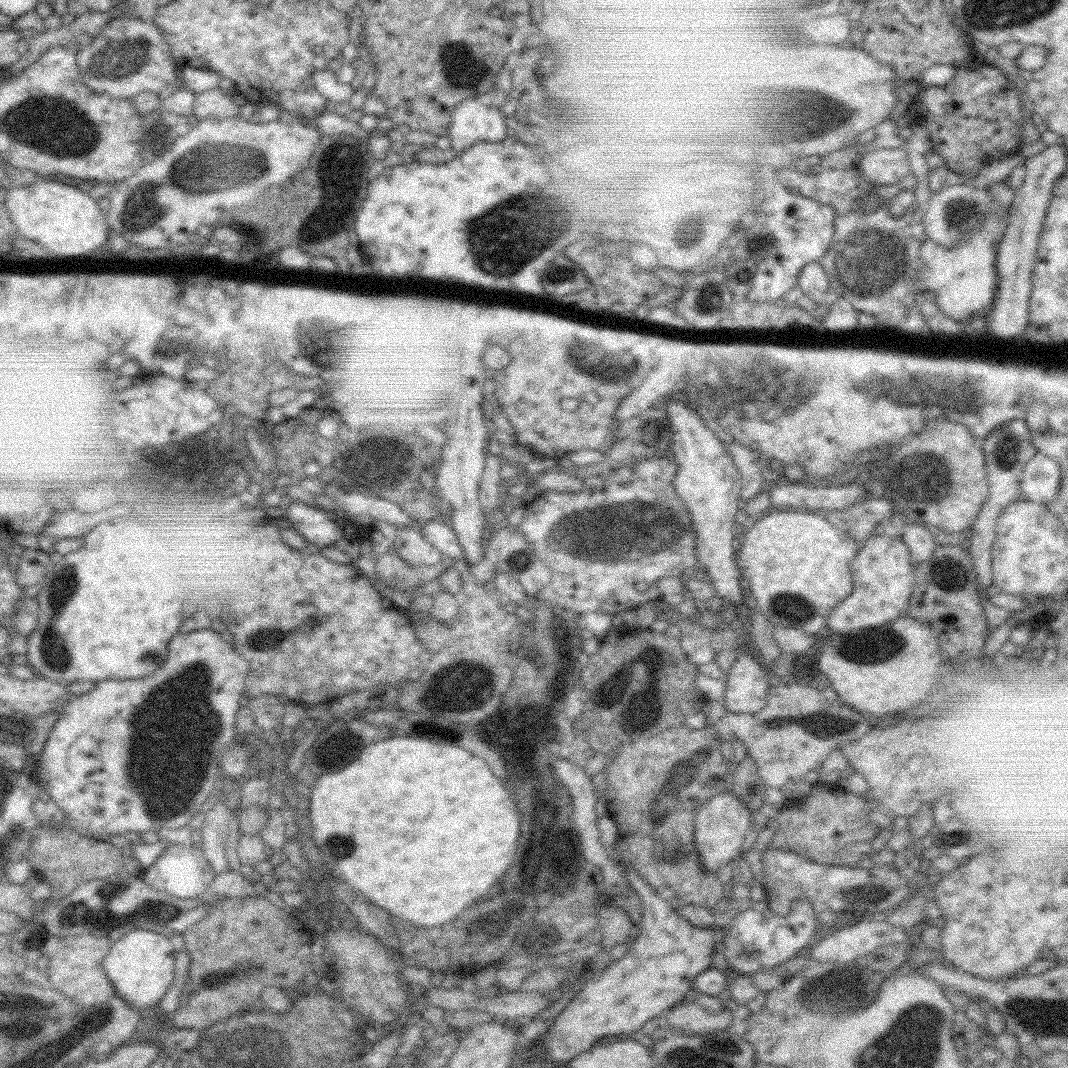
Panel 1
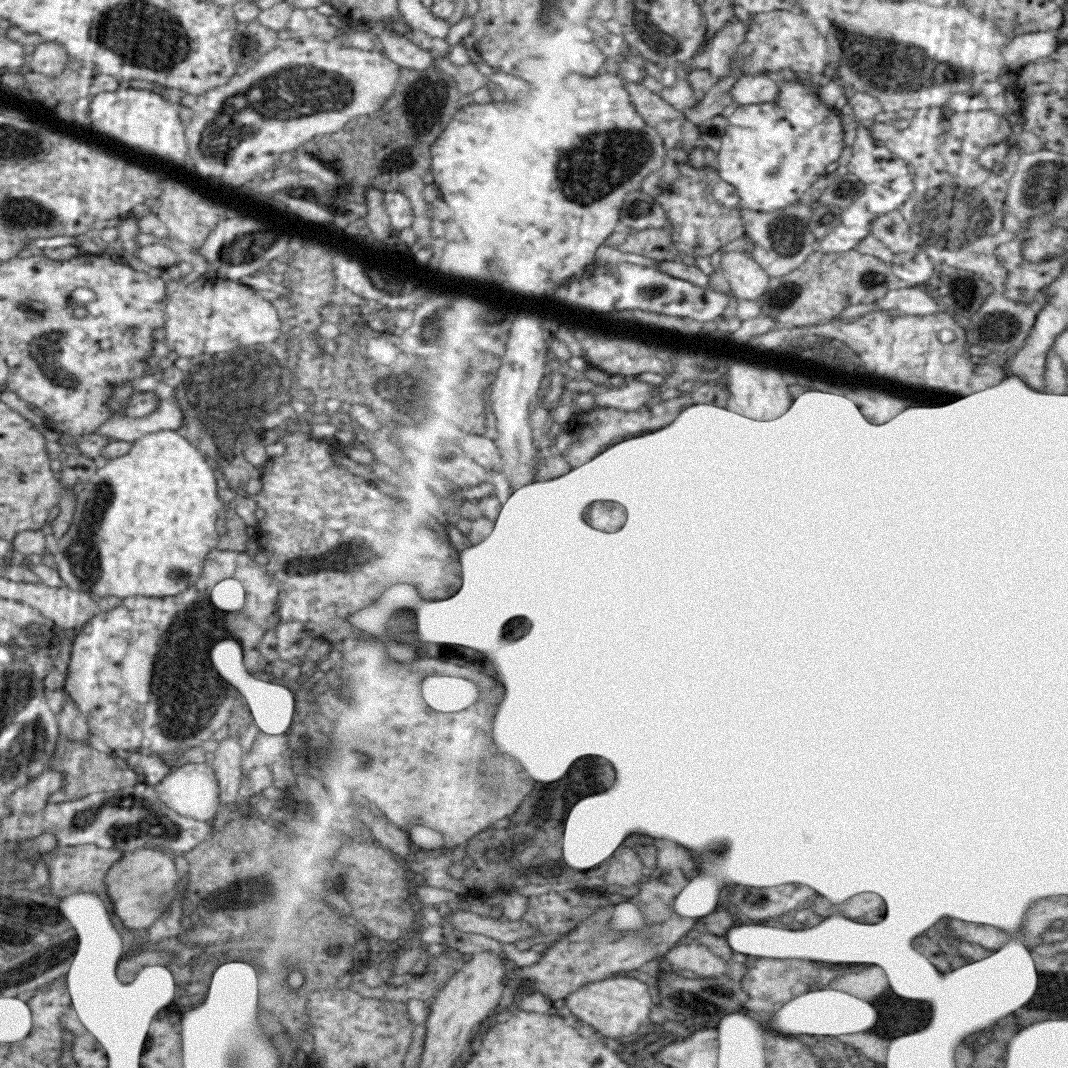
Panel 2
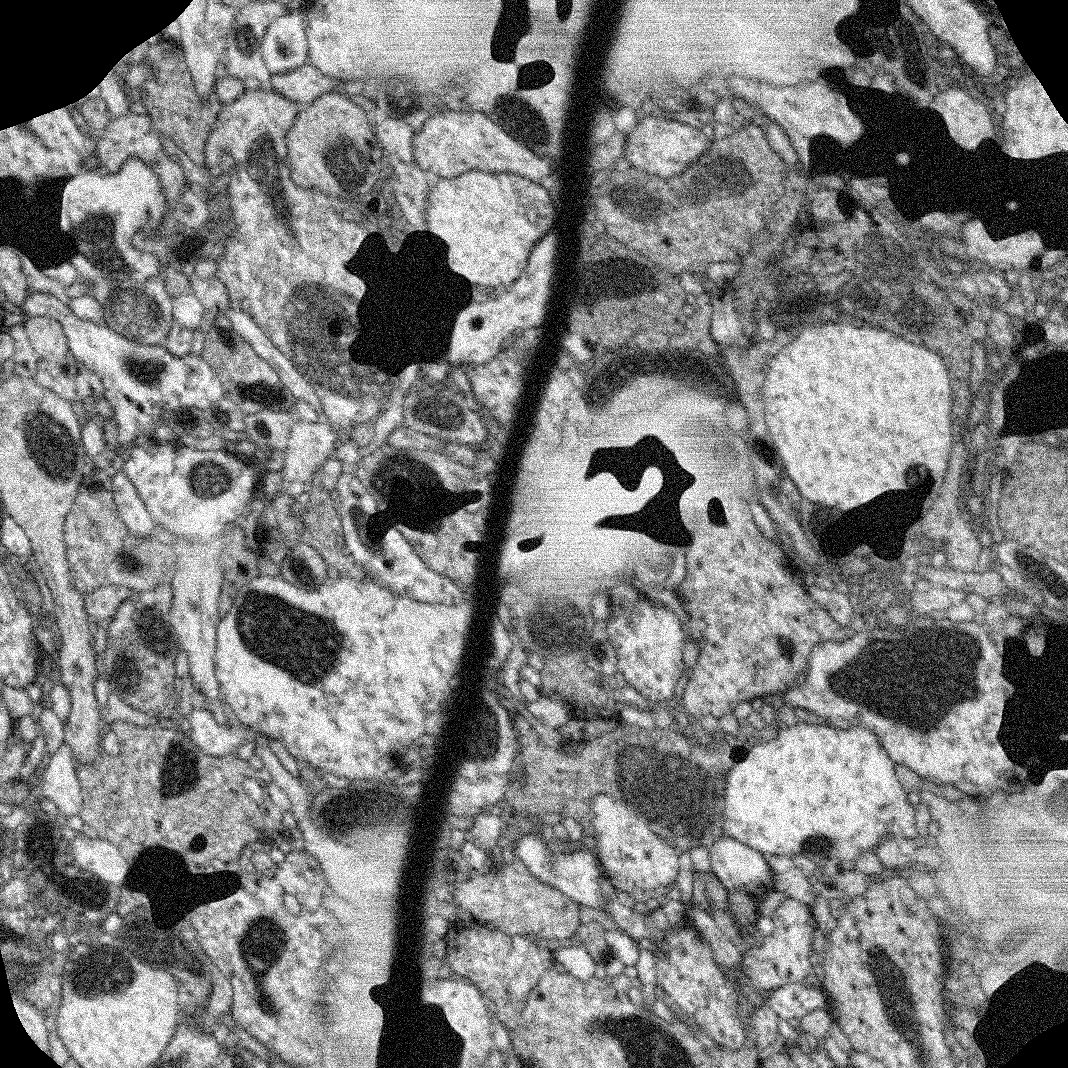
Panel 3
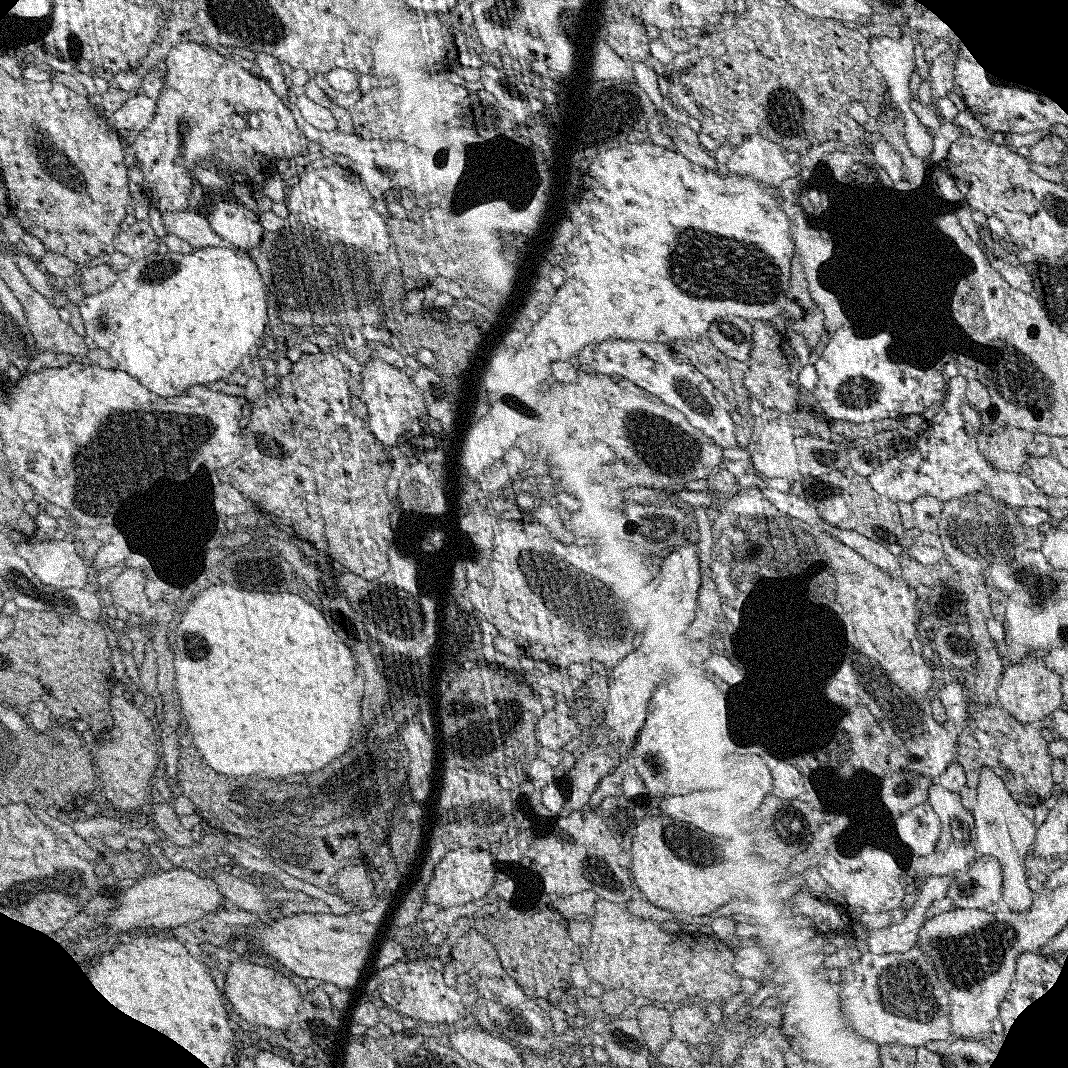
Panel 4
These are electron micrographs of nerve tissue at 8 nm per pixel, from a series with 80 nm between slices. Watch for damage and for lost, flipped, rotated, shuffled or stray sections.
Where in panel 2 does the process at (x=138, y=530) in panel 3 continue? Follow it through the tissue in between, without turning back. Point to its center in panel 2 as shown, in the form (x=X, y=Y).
(x=751, y=89)

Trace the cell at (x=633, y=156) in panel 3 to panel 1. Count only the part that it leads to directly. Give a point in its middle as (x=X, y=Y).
(x=721, y=824)

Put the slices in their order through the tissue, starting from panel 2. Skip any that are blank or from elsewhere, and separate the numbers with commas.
2, 1, 4, 3

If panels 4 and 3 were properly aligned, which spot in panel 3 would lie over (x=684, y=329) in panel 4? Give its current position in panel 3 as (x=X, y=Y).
(x=351, y=590)

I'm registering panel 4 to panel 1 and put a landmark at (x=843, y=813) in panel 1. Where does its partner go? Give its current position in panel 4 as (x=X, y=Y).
(x=551, y=948)

